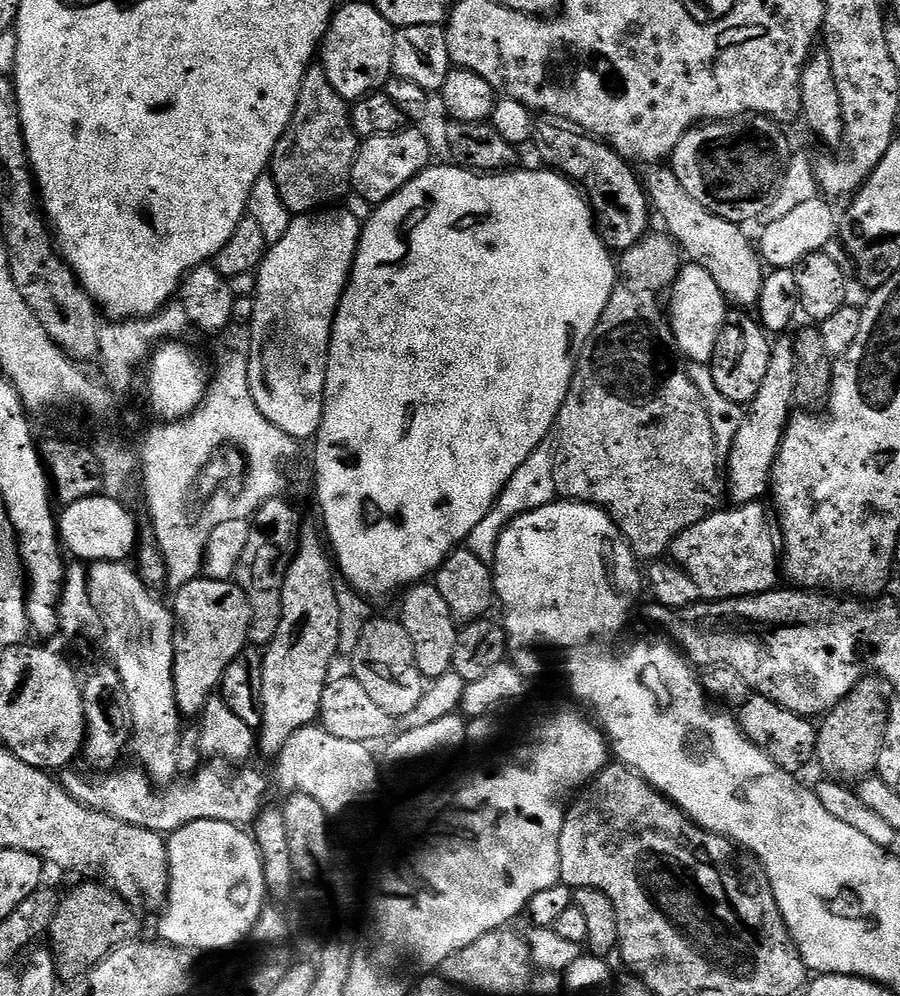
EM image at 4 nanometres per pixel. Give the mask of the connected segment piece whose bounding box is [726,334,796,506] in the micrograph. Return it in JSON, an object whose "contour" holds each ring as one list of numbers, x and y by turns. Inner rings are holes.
{"contour":[[784,334,773,343,770,354,770,366,766,370,766,379,758,389,758,394,744,408,742,426,738,426,738,434,734,434,734,446,726,458,726,496,733,505,754,504,763,501,769,495,772,487,772,471,774,462,778,458,778,450,782,446,784,432,788,428,788,421,794,415,796,404,796,341,791,335]]}

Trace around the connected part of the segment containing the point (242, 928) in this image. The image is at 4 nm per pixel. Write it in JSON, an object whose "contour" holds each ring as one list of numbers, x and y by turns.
{"contour":[[199,820,182,826,178,831,167,837,168,842,168,902,163,909,164,917,160,920,159,939,165,944,172,944,175,948,191,948,197,954,204,952,220,952,223,948,232,948,240,944,248,935,253,935,254,929,259,925,260,912,266,907,266,889,264,886,264,863,260,857,260,851,256,845,255,835,245,830,239,824,222,822,221,820]]}

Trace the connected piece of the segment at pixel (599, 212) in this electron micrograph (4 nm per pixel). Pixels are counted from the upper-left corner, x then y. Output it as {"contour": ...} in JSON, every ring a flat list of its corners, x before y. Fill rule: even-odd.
{"contour":[[548,118,541,121,541,124,539,121,534,128,537,154,548,163,545,165,549,169,568,177,573,184,582,189,592,206,596,230,609,249,622,254,627,248,633,248,639,240,649,235,650,201,643,183,632,173,633,165,595,136,589,136,575,127,565,126]]}

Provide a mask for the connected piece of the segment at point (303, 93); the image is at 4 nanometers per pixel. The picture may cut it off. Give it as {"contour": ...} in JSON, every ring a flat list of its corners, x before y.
{"contour":[[323,67,309,68,300,87,298,102,290,126,284,132,278,146,274,146,270,165,272,181,278,186,278,194,282,194,282,202,287,206,289,212,293,214,318,212,335,205,332,203,342,199,344,195,349,195,357,147,358,137,352,128,349,105,340,97,338,90,334,90,334,86,330,86]]}

